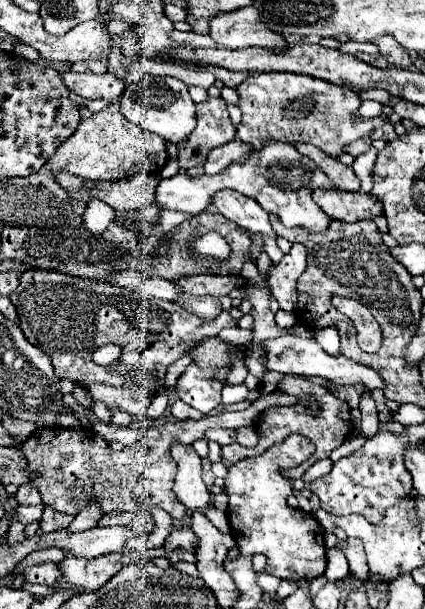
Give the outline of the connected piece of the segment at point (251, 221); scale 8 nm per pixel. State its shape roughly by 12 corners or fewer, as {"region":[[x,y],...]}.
{"region":[[220,189],[212,203],[226,219],[262,233],[276,265],[284,253],[276,245],[268,213],[258,201]]}

